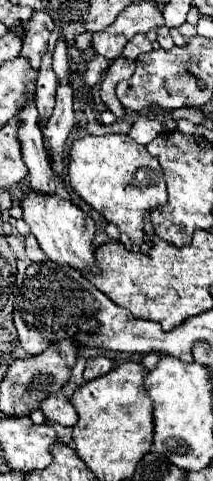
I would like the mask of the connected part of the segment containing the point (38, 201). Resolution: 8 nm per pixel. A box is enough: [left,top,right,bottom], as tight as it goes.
[20,191,98,273]

